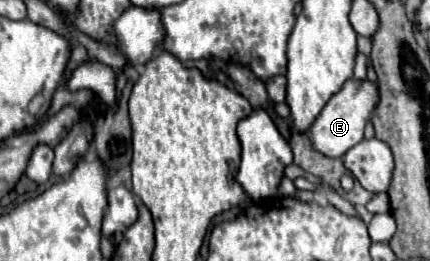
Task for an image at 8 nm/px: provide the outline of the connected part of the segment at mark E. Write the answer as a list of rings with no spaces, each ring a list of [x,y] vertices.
[[[353,78],[347,80],[341,86],[341,90],[331,96],[331,100],[319,112],[319,116],[313,120],[313,124],[307,132],[313,142],[313,148],[329,158],[337,158],[337,156],[343,156],[355,144],[359,144],[363,140],[363,128],[379,100],[377,94],[379,94],[377,84],[371,84],[369,80],[365,80],[365,82],[357,82]]]

